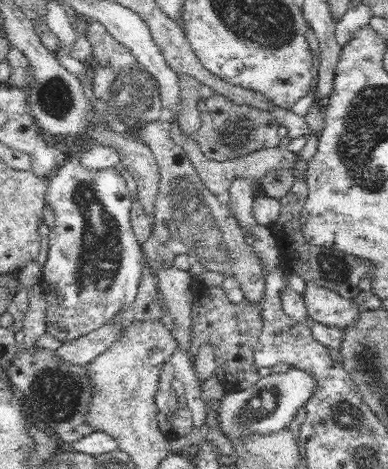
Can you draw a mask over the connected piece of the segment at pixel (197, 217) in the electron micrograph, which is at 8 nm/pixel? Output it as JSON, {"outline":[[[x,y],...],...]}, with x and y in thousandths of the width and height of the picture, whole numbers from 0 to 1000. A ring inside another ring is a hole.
{"outline":[[[381,260],[351,286],[387,311],[412,360],[407,418],[397,431],[392,499],[366,520],[371,546],[384,548],[389,584],[402,588],[407,567],[451,565],[451,548],[479,542],[495,554],[521,559],[531,574],[601,591],[619,608],[626,638],[657,644],[675,657],[683,631],[683,588],[673,552],[644,527],[637,497],[619,484],[613,467],[546,414],[515,380],[479,324],[443,299],[441,262]]]}

